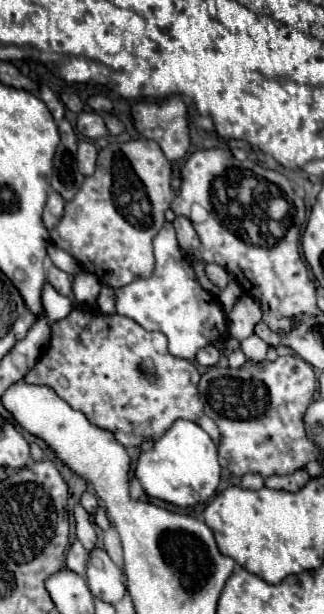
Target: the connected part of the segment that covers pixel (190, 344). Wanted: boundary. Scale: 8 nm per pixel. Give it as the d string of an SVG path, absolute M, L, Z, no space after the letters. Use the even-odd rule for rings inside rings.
M165 223L153 239L155 269L151 277L139 277L117 289L115 305L119 315L135 319L147 331L161 331L169 339L169 353L173 357L195 361L199 349L227 337L227 315L221 301L201 287L191 261L185 255L175 255L173 247L179 247L175 229L171 223ZM217 321L221 321L221 325L217 325Z

